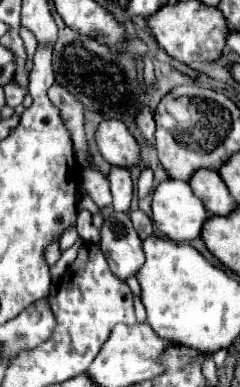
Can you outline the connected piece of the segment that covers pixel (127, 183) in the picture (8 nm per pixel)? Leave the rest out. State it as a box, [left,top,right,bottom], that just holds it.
[108,166,132,212]

